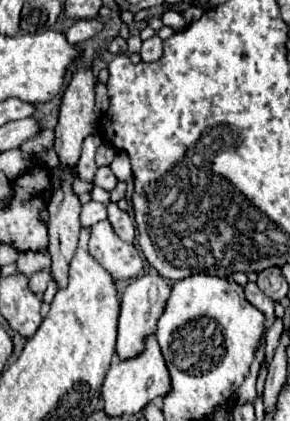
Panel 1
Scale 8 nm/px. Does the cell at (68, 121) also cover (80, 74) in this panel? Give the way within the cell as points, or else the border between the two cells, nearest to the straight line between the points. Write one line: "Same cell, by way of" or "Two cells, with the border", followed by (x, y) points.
Same cell, by way of (74, 98)

